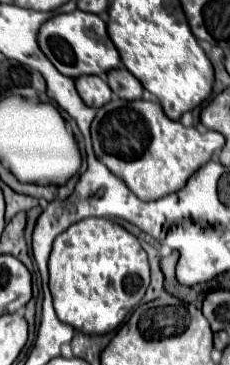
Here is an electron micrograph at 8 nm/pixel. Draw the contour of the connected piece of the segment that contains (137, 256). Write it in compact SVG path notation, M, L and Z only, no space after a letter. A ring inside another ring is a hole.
M85 218L71 224L63 234L55 238L49 258L49 288L53 294L55 312L61 322L73 326L83 334L107 334L113 332L127 314L143 300L149 286L149 260L139 240L129 234L121 224L107 218Z

